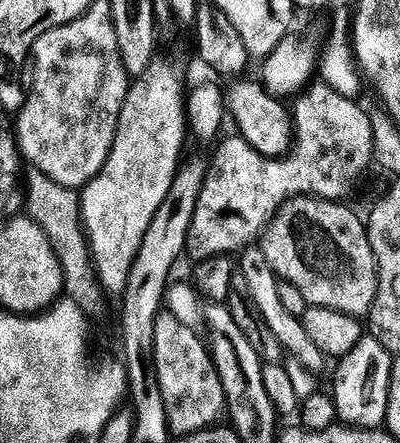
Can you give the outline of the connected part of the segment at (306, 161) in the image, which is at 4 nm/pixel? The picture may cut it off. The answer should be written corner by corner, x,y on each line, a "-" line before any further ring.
313,83
308,86
296,98
296,107
292,110
292,121
295,126
295,142
292,144
291,152
278,159
264,157
259,151
255,150
246,142
242,140
240,136
233,135
229,137
217,150
213,153
213,162
207,165
205,169
205,182
203,183
203,191
199,191
199,199
197,200
197,206
195,207
195,215
191,219
191,227
189,228
189,238
185,244
188,256
193,256
194,262
206,261
207,258
220,257
224,255
233,255
238,251
244,250
247,246
256,242
260,238
261,234
265,232
266,226
269,225
269,220
274,216
278,209
285,204
292,197
298,197
300,195
308,195
312,198
318,198
326,203
341,203
346,200
345,196
356,187
361,181
361,176
369,169
369,164
374,164
374,150
373,150
373,118
369,113
365,114
360,109
358,102
352,97
344,97
339,94
338,91
332,89
331,86
324,83

